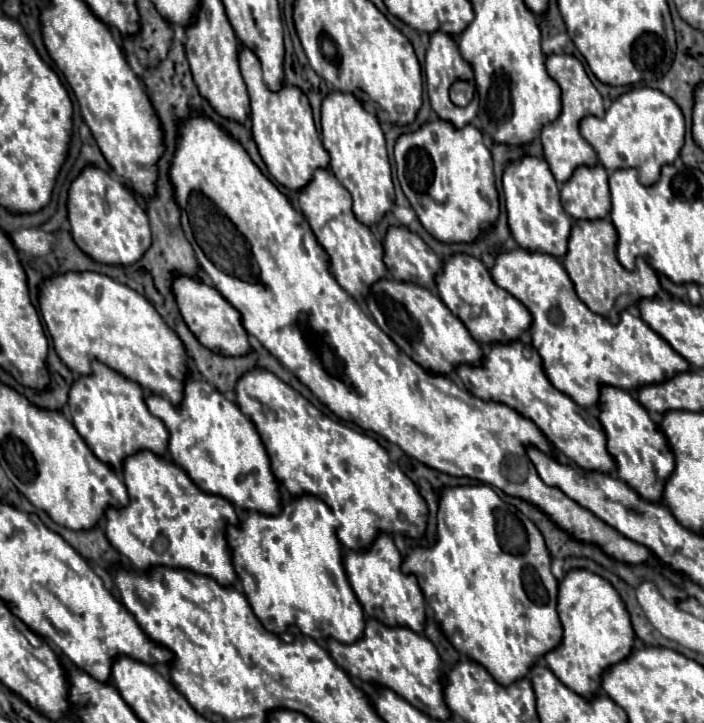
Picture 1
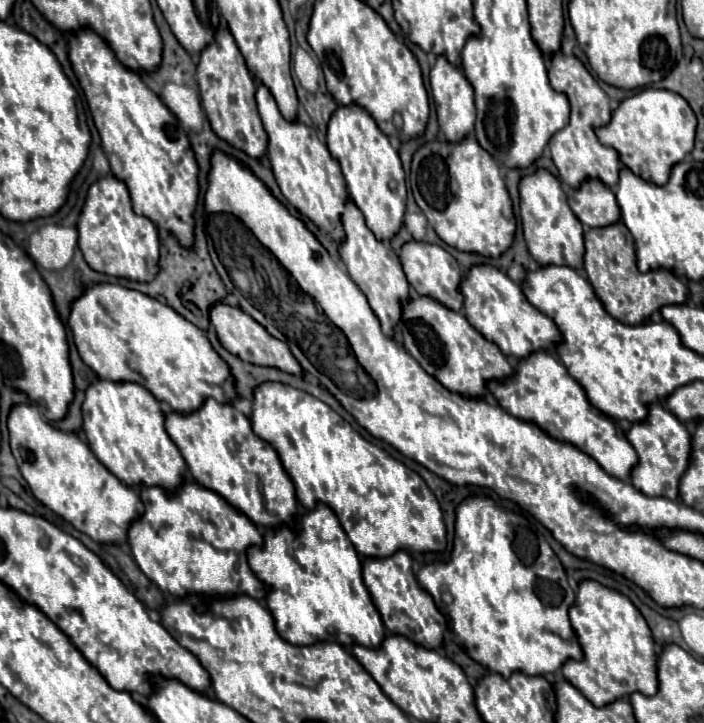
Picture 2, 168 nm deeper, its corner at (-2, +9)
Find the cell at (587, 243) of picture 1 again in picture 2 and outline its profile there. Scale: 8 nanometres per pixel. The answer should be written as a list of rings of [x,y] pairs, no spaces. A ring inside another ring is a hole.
[[[614,223],[606,227],[592,227],[584,233],[584,271],[588,273],[588,281],[594,287],[598,299],[604,303],[604,309],[618,321],[626,325],[642,323],[650,319],[664,303],[684,303],[688,297],[686,283],[676,275],[664,271],[640,273],[636,267],[636,255],[632,247],[632,235],[628,235],[628,227],[624,223]]]

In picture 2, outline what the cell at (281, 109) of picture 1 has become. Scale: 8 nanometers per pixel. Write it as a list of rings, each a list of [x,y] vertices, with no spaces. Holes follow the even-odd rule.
[[[258,83],[256,87],[256,105],[268,135],[268,159],[282,195],[302,215],[310,217],[320,229],[324,229],[332,241],[336,243],[342,241],[344,231],[340,225],[340,213],[348,193],[346,193],[346,185],[344,185],[344,177],[338,161],[330,155],[326,143],[318,139],[318,133],[314,127],[308,127],[298,119],[286,121],[282,117],[272,93],[264,83]]]

